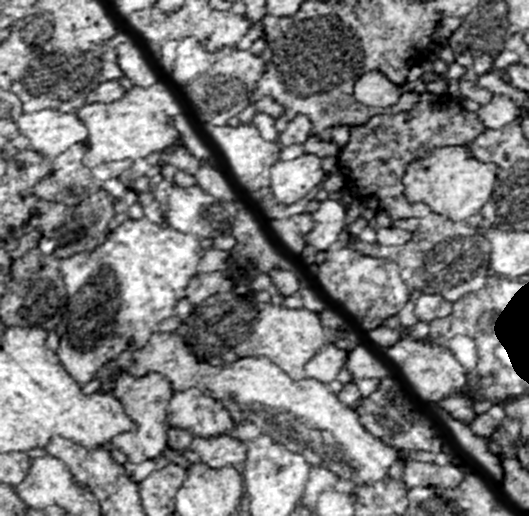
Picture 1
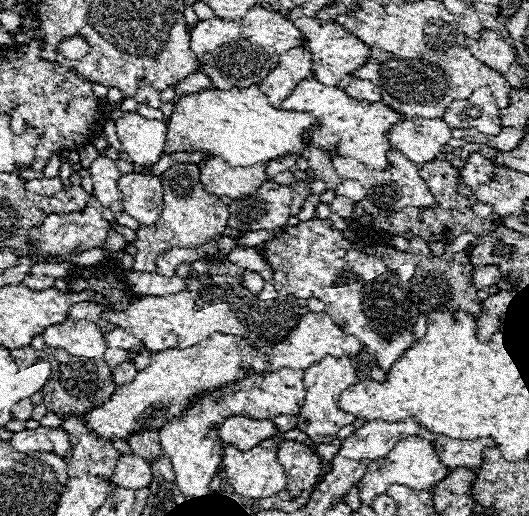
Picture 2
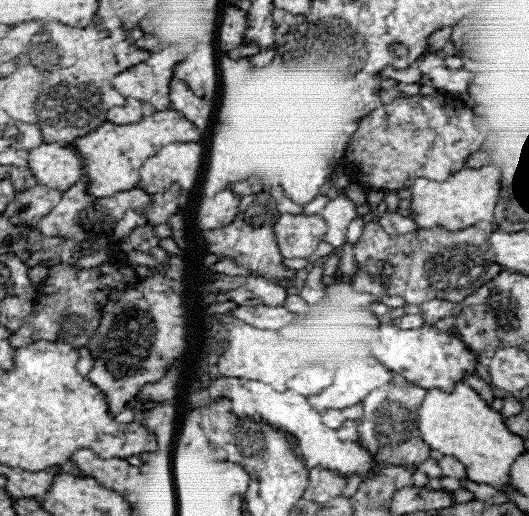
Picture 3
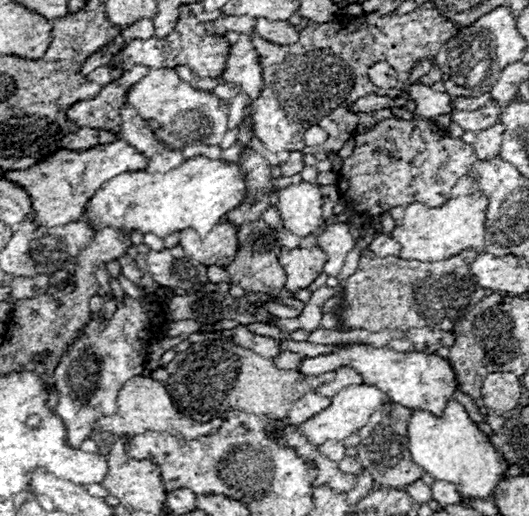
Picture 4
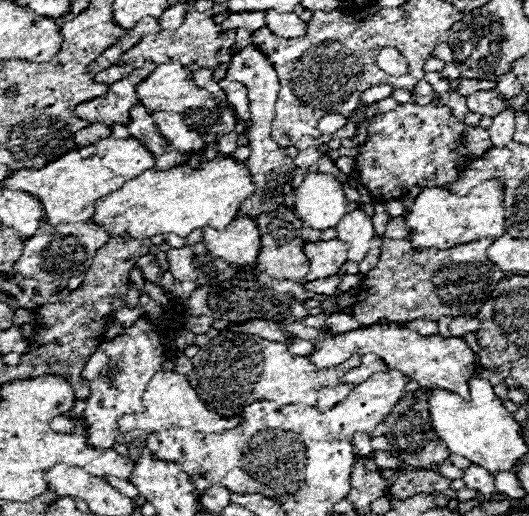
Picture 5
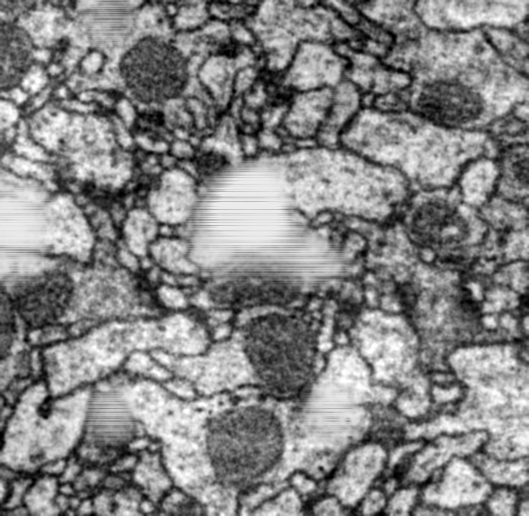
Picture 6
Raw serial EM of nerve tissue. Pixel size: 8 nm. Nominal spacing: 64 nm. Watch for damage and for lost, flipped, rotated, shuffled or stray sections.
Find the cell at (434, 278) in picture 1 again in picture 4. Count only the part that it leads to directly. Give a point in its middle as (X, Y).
(390, 295)

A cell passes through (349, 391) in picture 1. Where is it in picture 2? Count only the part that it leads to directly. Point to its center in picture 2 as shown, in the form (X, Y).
(126, 372)

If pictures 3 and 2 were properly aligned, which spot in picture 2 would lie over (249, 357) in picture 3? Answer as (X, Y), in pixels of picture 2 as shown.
(211, 314)

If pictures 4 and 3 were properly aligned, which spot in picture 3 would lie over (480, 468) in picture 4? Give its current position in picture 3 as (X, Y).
(490, 445)

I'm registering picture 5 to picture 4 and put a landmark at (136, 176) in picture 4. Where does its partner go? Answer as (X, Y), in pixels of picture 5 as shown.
(153, 172)

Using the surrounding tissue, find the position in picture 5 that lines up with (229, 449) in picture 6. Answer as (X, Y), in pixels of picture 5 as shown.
(290, 461)

